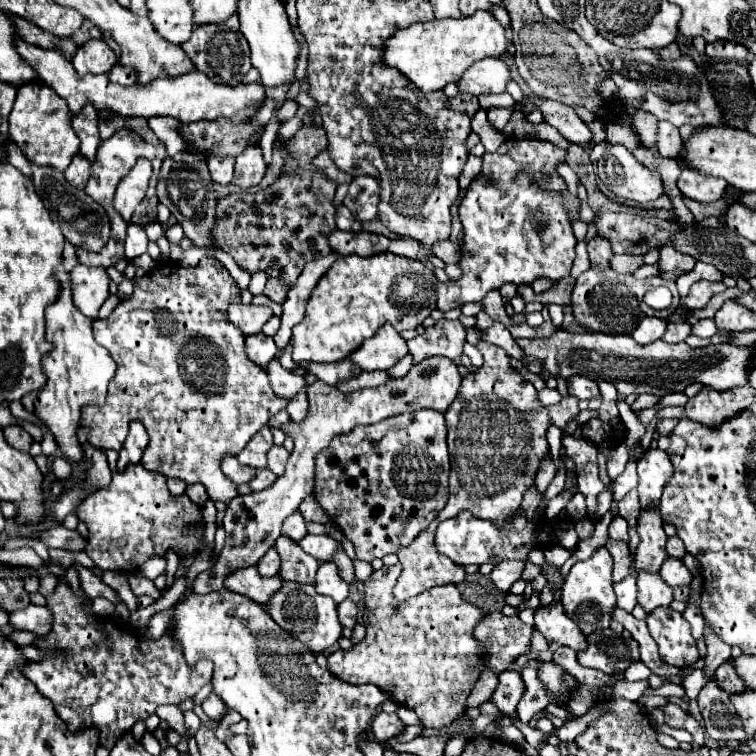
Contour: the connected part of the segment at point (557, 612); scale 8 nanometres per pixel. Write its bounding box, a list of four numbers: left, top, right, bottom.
[535,601,587,651]

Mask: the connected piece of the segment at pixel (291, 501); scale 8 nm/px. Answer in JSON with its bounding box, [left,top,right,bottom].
[193,357,461,595]

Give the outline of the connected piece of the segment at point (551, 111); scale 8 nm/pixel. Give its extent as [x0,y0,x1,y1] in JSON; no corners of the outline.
[515,97,591,147]

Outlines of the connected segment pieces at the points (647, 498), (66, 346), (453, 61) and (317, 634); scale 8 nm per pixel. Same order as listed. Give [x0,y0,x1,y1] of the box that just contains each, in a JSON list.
[[637,447,673,507],[35,259,115,461],[383,9,509,93],[267,581,341,653]]

